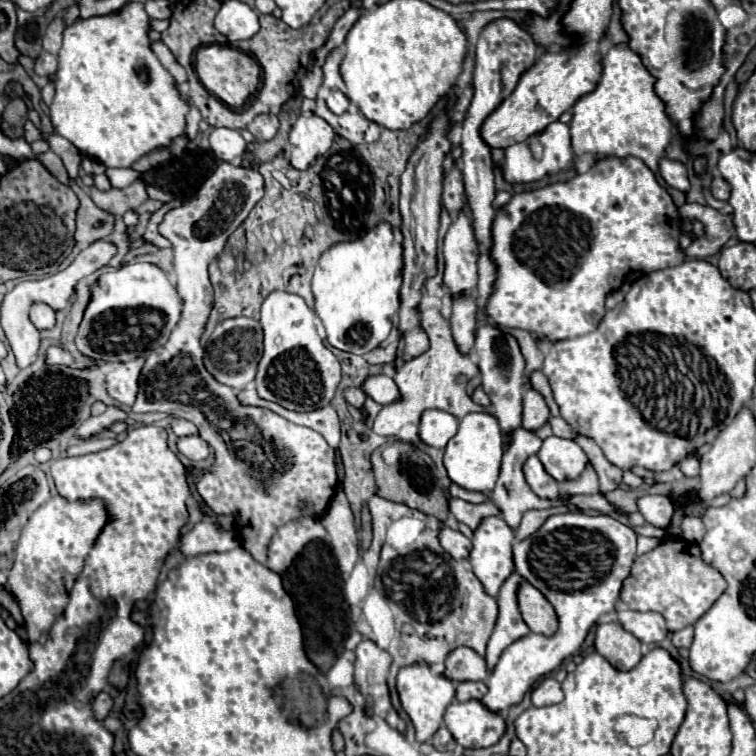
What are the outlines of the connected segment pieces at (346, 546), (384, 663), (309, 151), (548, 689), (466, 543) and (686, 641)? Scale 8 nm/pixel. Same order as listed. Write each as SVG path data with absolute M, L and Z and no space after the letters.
M337 491L333 495L321 521L323 527L327 529L329 544L332 551L335 551L343 579L347 579L359 557L359 539L357 539L353 513L349 509L349 501L343 491Z
M367 639L357 645L355 653L355 683L369 683L375 687L375 699L389 699L387 675L391 667L391 655Z
M299 115L293 123L289 145L291 145L291 165L295 169L307 169L319 155L323 155L333 143L331 125L319 115Z
M545 677L533 691L531 691L531 703L535 707L547 707L563 701L561 685L553 677Z
M441 529L439 541L441 541L441 547L443 547L453 559L465 559L465 557L469 557L471 547L473 547L471 541L469 541L463 533L459 533L459 531L455 531L455 529Z
M685 627L685 629L677 631L677 633L671 633L671 641L673 641L673 645L677 649L681 649L681 647L689 649L691 643L693 643L693 627Z

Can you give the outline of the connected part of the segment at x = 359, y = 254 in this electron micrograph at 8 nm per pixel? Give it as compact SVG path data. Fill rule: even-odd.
M379 223L377 227L373 227L355 241L335 243L331 249L327 249L321 255L313 275L315 313L323 321L327 331L327 341L333 347L355 355L365 355L367 351L375 349L381 341L387 339L389 331L393 329L391 317L399 311L399 289L403 281L401 271L403 271L403 245L395 241L389 223Z

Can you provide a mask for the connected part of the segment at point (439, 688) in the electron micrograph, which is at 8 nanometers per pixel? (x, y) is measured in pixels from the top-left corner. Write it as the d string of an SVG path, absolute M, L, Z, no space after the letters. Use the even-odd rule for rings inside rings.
M411 665L411 667L403 667L397 675L397 691L399 691L399 699L401 705L405 709L405 713L409 715L413 727L415 727L415 737L417 741L429 741L433 737L433 733L439 729L439 725L443 723L443 713L445 709L453 703L455 699L455 685L443 677L443 675L433 675L431 669L427 665Z

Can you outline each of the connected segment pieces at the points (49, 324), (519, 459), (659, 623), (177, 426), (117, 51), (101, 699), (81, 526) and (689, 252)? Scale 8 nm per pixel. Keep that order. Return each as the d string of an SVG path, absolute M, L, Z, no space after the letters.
M33 303L29 317L37 329L53 329L55 327L55 311L45 303Z
M523 427L515 429L513 435L511 435L511 441L505 449L505 455L503 455L503 461L501 461L501 471L499 471L499 477L497 477L497 483L491 491L491 501L501 509L503 513L503 519L505 523L515 531L521 523L521 517L523 517L523 511L529 511L529 509L547 509L547 507L553 507L555 503L553 501L545 501L541 497L537 497L531 487L527 485L525 477L523 477L523 463L525 459L529 459L531 455L535 455L539 451L541 443L539 443L539 437L533 433L533 431L525 431Z
M617 611L617 621L625 631L641 639L641 643L661 643L667 637L665 619L659 613L641 613L641 611Z
M175 419L173 421L173 431L177 437L185 437L185 435L197 435L197 427L191 421L185 419Z
M125 3L119 11L115 13L107 13L107 15L101 15L101 17L89 17L89 19L75 19L71 25L65 27L63 31L63 47L59 51L59 67L57 67L57 73L53 77L55 81L55 99L53 103L49 105L49 113L51 113L51 123L55 127L55 131L69 139L83 155L87 157L93 157L97 161L101 161L105 167L131 167L139 157L147 155L149 151L157 149L157 147L165 147L169 145L175 137L183 135L185 133L185 115L189 111L189 103L185 103L181 97L179 97L179 91L175 87L175 81L173 77L169 75L169 71L165 71L165 67L159 63L157 55L153 53L151 49L151 39L149 39L149 29L151 29L151 19L149 15L145 13L145 5L143 3Z
M99 693L99 695L95 697L95 701L93 701L93 713L95 713L95 719L103 721L103 719L109 715L111 707L113 707L113 699L111 699L107 693Z
M55 495L43 503L23 527L15 551L15 563L9 571L7 589L23 611L29 643L35 643L43 633L47 633L55 619L65 611L73 581L83 573L89 549L93 547L105 521L107 513L103 501L95 499L73 503Z
M685 203L679 211L685 219L699 219L705 225L705 235L701 239L693 239L693 243L685 249L687 257L697 257L697 259L711 257L717 251L721 251L721 247L735 235L731 217L723 215L721 211L709 205Z

